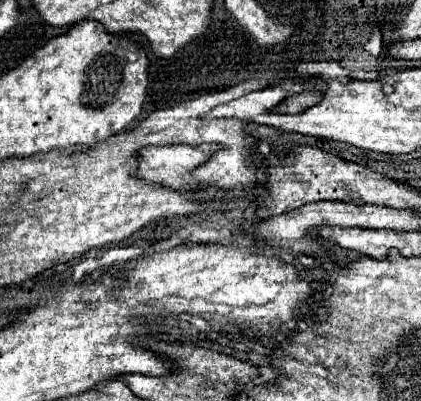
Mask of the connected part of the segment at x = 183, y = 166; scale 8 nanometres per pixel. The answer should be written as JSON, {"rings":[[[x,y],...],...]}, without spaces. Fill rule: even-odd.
{"rings":[[[166,145],[166,147],[142,147],[140,151],[140,167],[138,167],[138,177],[146,179],[146,181],[158,181],[166,187],[174,187],[180,189],[184,187],[198,187],[194,183],[194,179],[190,179],[190,171],[196,169],[198,165],[202,165],[218,147],[212,145]]]}

